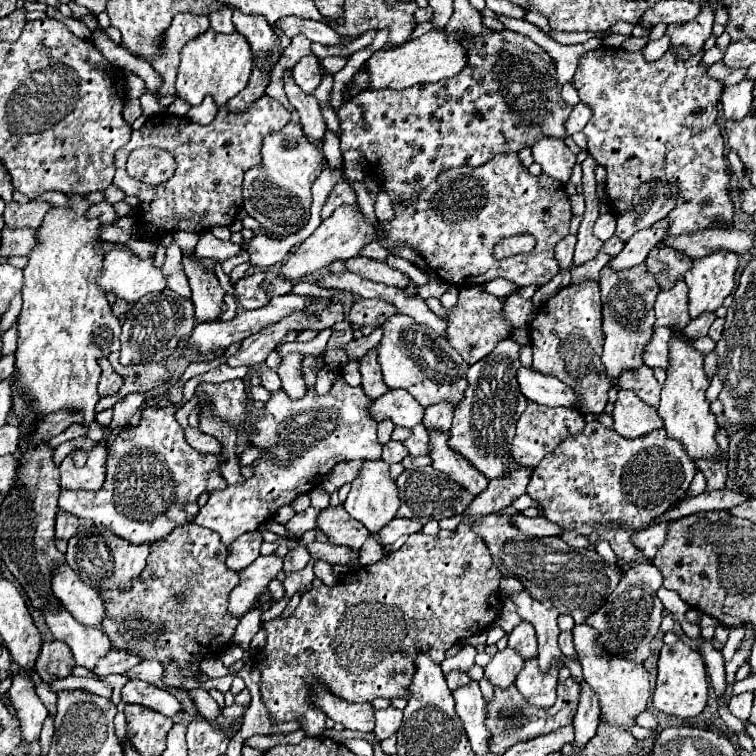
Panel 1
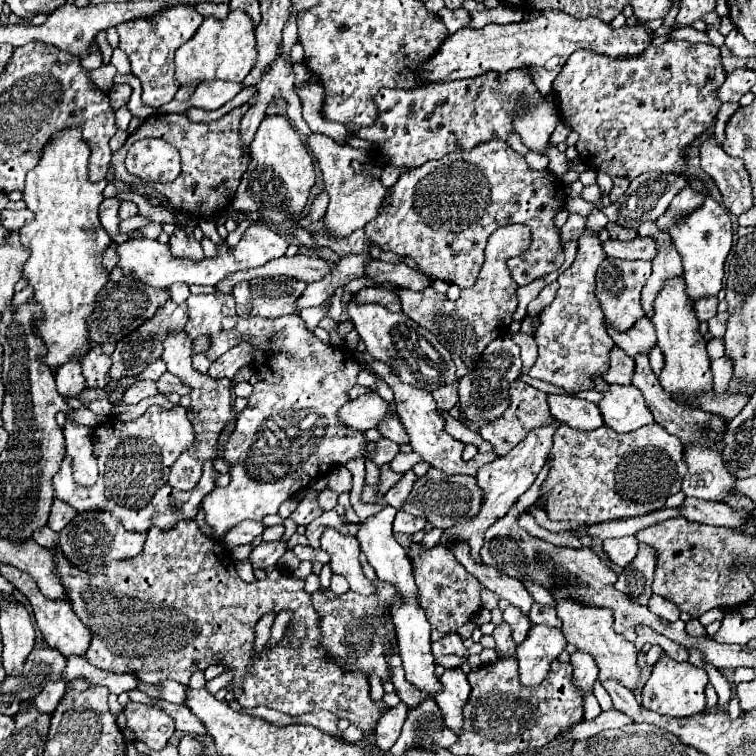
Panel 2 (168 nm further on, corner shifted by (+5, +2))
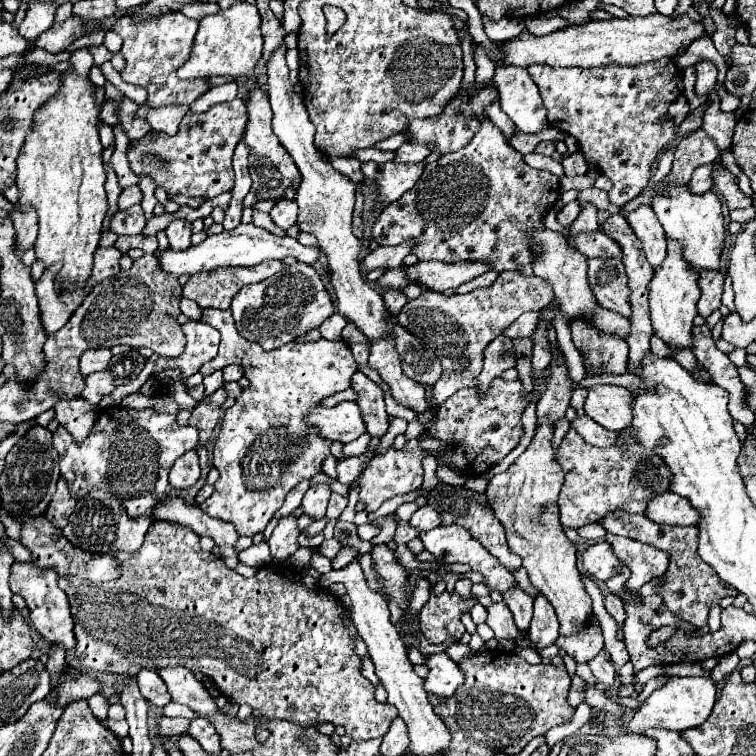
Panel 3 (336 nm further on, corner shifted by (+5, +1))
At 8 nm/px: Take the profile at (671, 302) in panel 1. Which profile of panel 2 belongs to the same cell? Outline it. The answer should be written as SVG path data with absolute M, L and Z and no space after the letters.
M646 222L638 228L640 236L652 236L660 250L652 260L652 276L646 282L646 288L642 290L642 308L646 312L646 316L650 318L654 314L654 300L660 294L660 290L664 288L666 280L674 278L674 276L682 276L682 258L676 252L676 248L670 244L670 234L658 230L658 226L654 226L654 222Z

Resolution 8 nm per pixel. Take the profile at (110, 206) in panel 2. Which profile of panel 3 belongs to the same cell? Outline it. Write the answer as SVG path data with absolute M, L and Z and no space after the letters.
M132 185L132 187L128 187L128 189L122 191L122 195L118 199L118 207L120 209L128 209L134 203L140 203L140 201L142 201L142 191L140 191L138 185Z

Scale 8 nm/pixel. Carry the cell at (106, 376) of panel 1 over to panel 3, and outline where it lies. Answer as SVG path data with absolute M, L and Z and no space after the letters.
M88 349L82 357L80 357L80 371L82 375L90 375L96 371L104 371L110 363L110 349Z

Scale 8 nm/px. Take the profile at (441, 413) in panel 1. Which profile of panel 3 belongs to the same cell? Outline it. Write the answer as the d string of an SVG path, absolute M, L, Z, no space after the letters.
M502 271L500 277L488 289L478 289L466 295L442 295L434 291L422 293L418 299L406 303L396 317L398 323L420 337L428 349L432 349L442 363L442 377L432 387L434 405L442 405L458 389L476 387L476 377L482 371L484 347L506 327L510 327L526 311L542 311L554 299L550 283L536 275L522 275L514 271Z

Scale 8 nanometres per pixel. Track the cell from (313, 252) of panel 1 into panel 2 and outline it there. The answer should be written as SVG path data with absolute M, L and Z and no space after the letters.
M314 132L308 134L308 148L320 164L320 170L324 176L324 188L330 194L330 204L328 204L328 210L324 216L324 232L328 232L330 236L336 236L336 238L346 238L354 230L364 228L364 224L368 224L378 214L378 208L380 208L384 196L388 194L388 188L380 186L376 178L372 178L366 173L352 172L351 161L357 160L365 163L370 155L370 151L367 149L342 146L342 144L336 144L332 138L328 138L324 134L314 134Z

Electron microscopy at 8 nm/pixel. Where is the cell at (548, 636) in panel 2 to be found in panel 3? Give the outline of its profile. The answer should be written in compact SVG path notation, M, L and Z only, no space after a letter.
M540 593L536 595L536 601L534 601L534 617L530 621L528 635L536 645L536 649L552 645L558 639L558 619L554 613L554 607Z

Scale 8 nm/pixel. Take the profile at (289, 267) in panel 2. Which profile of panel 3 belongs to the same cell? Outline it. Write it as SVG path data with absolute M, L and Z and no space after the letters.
M262 261L256 267L216 267L192 275L182 289L182 297L196 301L202 309L230 309L234 295L250 283L260 283L282 271L280 261Z

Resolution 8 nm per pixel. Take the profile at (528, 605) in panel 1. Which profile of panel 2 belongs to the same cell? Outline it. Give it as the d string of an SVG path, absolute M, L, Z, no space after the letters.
M456 544L454 546L454 556L460 560L460 564L472 574L476 576L484 588L496 592L500 598L508 600L512 606L520 608L522 614L528 614L532 604L534 604L534 598L532 594L522 586L522 582L518 582L516 578L510 578L498 570L494 570L492 566L486 566L486 564L476 564L472 558L470 558L470 548L466 544Z

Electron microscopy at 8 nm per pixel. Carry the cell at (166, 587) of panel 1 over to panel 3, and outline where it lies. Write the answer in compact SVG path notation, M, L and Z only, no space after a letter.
M24 515L22 523L22 533L20 533L20 543L32 553L34 563L40 567L54 567L58 571L58 583L60 587L66 591L70 607L72 607L72 617L74 617L74 635L76 635L76 647L74 647L74 657L78 659L78 663L88 669L88 671L100 671L100 673L116 673L116 675L136 675L142 667L146 669L162 669L162 667L174 667L174 665L182 665L186 669L190 669L192 673L204 673L206 677L210 677L216 687L220 689L220 693L224 697L228 697L228 701L238 703L238 705L250 705L254 717L258 719L256 725L256 741L264 743L270 735L270 731L260 725L260 719L286 719L292 723L300 723L302 729L308 727L316 727L318 723L332 723L332 725L342 725L346 729L346 735L350 735L350 739L354 741L368 741L374 737L384 737L390 723L396 719L396 711L394 707L390 707L388 703L378 703L374 699L374 685L362 677L360 673L360 657L354 651L354 637L348 633L342 615L348 613L350 609L346 609L338 597L334 597L328 589L324 587L314 587L308 589L302 583L302 575L294 569L290 569L288 565L266 565L262 569L256 571L254 577L246 579L242 575L238 575L234 569L228 569L224 565L224 561L212 553L204 553L200 549L200 537L194 535L194 531L190 531L190 527L178 527L176 523L158 523L154 521L150 525L150 531L146 533L146 539L142 543L142 547L134 553L118 553L118 571L120 575L116 579L110 581L100 581L100 583L92 583L94 579L88 581L88 561L93 558L94 554L88 551L82 551L78 547L74 547L64 535L62 529L56 529L44 515L38 517L30 517Z

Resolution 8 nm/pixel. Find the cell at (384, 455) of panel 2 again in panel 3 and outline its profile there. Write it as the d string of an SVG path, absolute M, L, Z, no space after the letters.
M364 455L338 461L338 467L336 467L336 471L338 471L338 481L350 485L350 483L358 477L358 473L362 471L362 465L364 465L366 461L368 461L368 457L364 457Z

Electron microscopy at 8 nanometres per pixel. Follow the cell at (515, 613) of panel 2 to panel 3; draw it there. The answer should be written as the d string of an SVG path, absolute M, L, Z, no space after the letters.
M516 583L516 585L512 585L504 593L504 603L510 607L518 629L526 633L528 631L528 623L532 619L532 603L534 603L534 597L528 595L526 591L522 591L520 585Z

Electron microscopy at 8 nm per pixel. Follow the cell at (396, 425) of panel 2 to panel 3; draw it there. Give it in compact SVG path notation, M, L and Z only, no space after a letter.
M360 371L350 381L352 389L358 393L356 403L362 411L366 433L370 433L372 437L382 437L388 431L388 413L384 407L382 389Z

